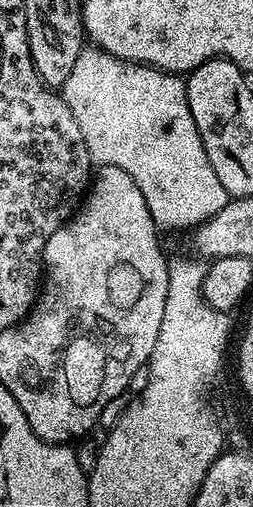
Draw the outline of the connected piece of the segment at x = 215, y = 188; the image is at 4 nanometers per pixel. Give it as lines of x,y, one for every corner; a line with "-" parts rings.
91,45
73,61
61,94
73,117
77,117
92,160
125,169
137,181
156,228
164,232
179,231
182,227
194,229
227,204
229,197
221,181
217,181
209,157
205,157
201,133
197,133
193,113
189,113
182,74
130,63

